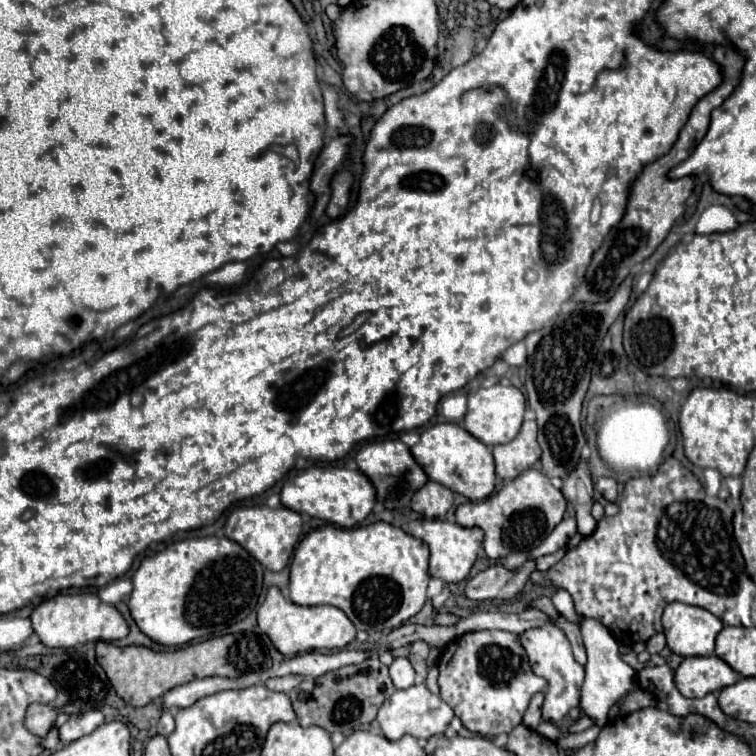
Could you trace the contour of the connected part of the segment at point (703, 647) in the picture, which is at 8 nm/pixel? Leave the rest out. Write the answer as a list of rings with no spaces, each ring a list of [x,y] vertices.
[[[669,603],[663,613],[667,647],[681,655],[713,655],[715,637],[723,629],[719,617],[687,603]]]

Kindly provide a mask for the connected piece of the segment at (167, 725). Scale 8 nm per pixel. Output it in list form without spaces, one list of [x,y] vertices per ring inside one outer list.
[[[163,711],[163,713],[161,713],[161,717],[159,717],[159,721],[157,721],[157,733],[167,737],[169,733],[173,733],[173,729],[175,729],[173,713],[171,713],[171,711]]]

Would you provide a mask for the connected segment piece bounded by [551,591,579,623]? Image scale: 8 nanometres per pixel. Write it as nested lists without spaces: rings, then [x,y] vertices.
[[[557,591],[555,595],[553,595],[553,605],[555,605],[555,609],[561,613],[561,615],[565,615],[569,621],[573,621],[573,623],[579,623],[579,617],[575,615],[575,609],[573,609],[573,599],[571,599],[571,595],[569,593],[565,593],[565,591]]]

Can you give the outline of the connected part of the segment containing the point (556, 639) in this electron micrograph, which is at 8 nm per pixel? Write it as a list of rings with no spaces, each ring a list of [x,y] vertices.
[[[549,621],[543,627],[527,629],[525,633],[519,635],[519,641],[523,643],[529,655],[531,669],[549,681],[545,703],[543,703],[543,721],[561,721],[569,713],[569,709],[579,705],[579,693],[581,693],[579,683],[583,683],[583,675],[585,675],[583,667],[573,659],[571,643],[563,635],[563,631],[555,627],[553,621]]]

